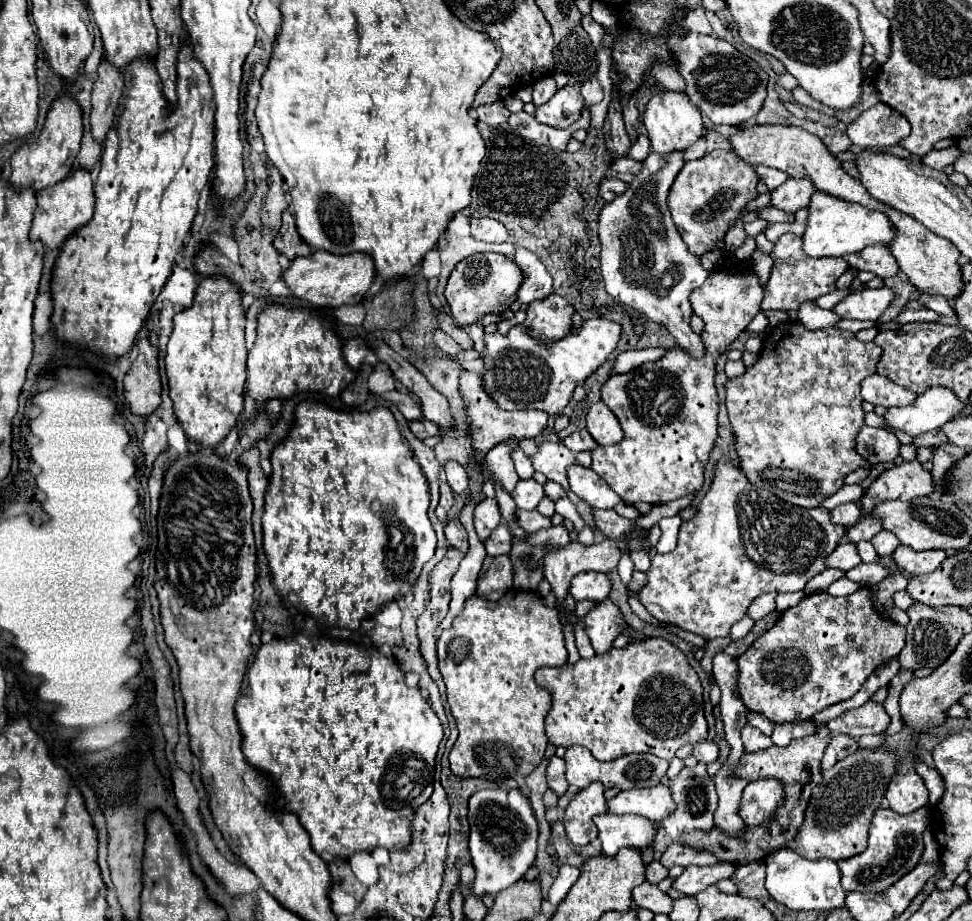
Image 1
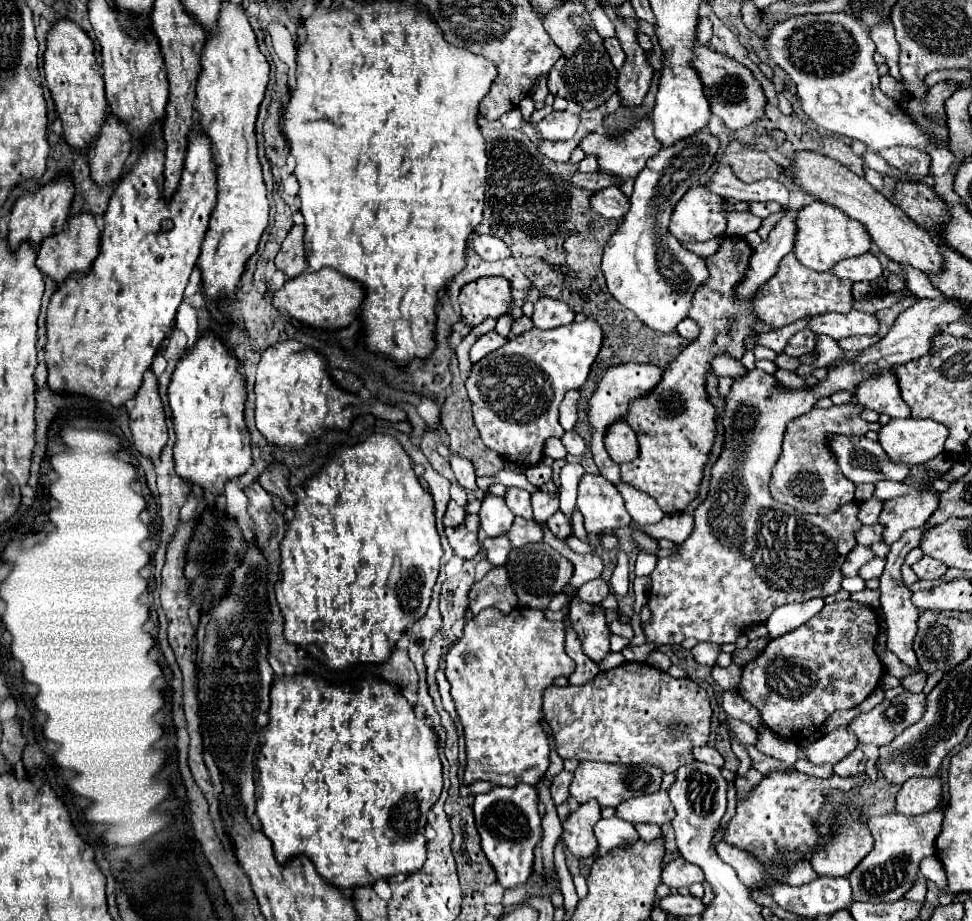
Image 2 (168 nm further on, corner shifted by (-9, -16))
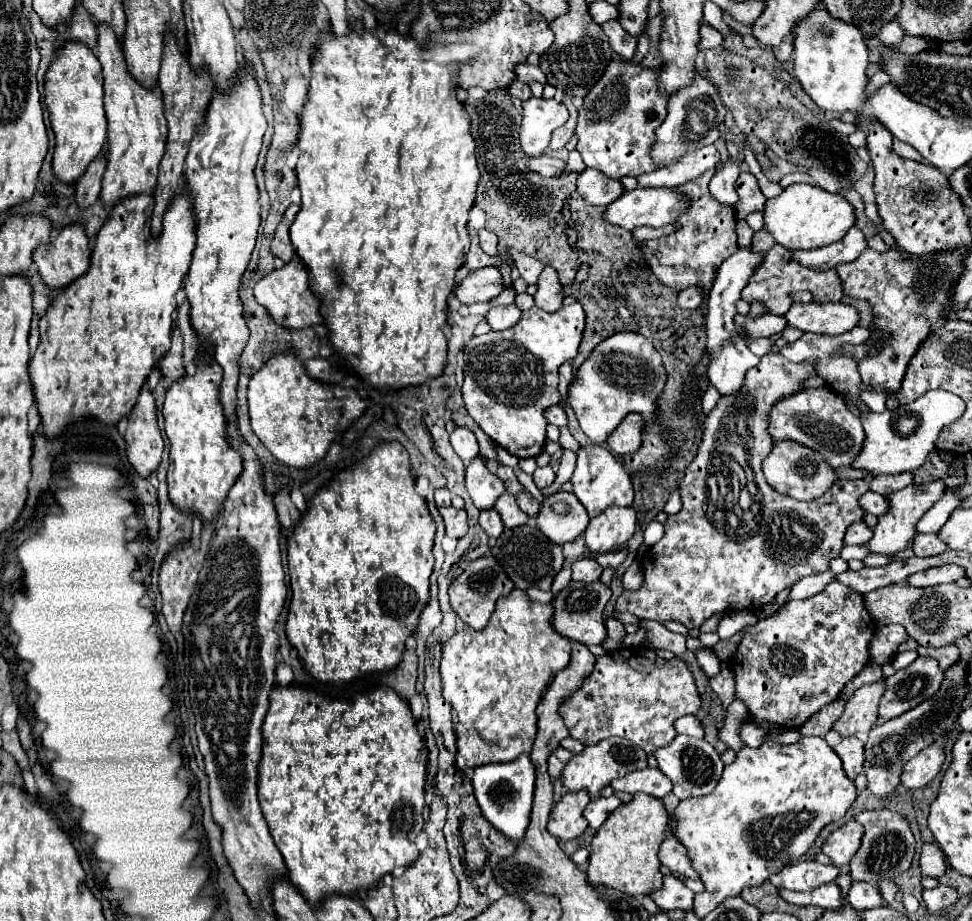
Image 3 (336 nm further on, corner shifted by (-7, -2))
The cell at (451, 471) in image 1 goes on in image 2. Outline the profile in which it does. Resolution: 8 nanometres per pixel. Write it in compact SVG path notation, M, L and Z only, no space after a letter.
M451 454L449 456L449 464L451 464L453 472L455 472L457 482L465 490L475 490L477 488L477 484L475 484L475 468L473 468L473 464L467 458L463 458L459 454Z

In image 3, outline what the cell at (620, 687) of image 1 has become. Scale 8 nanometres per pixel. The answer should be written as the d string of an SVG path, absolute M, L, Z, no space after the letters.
M645 646L637 648L619 648L613 652L607 652L605 656L597 658L593 672L583 680L581 688L577 688L571 696L565 698L565 702L559 708L559 716L563 718L569 736L579 740L581 744L597 744L611 736L623 736L631 740L633 744L645 748L649 756L655 754L661 746L669 746L675 732L675 720L687 714L697 714L701 708L701 696L695 686L695 678L689 672L687 664L679 658L673 660L661 660L653 650Z

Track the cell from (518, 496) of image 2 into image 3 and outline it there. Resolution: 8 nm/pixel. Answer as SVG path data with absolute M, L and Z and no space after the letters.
M529 492L517 494L517 504L519 504L519 508L521 508L525 514L529 514L529 516L535 516L535 514L539 512L539 502L535 502Z

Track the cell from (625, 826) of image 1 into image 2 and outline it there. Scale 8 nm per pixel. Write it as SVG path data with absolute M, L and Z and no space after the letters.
M613 816L609 820L601 818L593 826L593 832L599 840L599 852L609 852L617 846L629 846L639 838L633 824L627 824L627 820L619 820L617 816Z

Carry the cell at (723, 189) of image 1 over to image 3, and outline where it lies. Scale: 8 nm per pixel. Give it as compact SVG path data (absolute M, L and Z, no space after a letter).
M637 188L625 192L605 210L605 220L625 230L639 226L661 228L675 222L687 210L687 200L671 188Z

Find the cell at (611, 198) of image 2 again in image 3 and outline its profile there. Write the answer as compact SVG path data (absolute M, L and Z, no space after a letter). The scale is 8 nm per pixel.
M585 168L577 178L577 192L589 204L609 206L625 192L625 188L619 180L611 180L605 174L601 174L599 170Z

